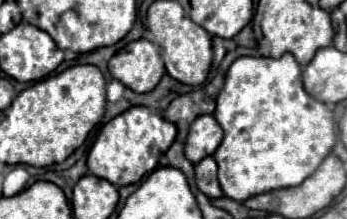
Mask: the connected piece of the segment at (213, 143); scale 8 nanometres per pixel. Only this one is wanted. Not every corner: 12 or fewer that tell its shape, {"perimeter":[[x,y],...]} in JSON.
{"perimeter":[[200,115],[186,141],[186,157],[196,165],[222,143],[214,115]]}

